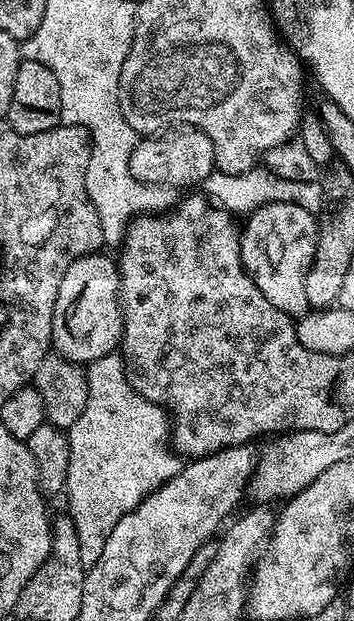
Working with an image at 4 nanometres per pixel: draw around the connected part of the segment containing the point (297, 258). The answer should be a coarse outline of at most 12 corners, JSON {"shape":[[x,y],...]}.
{"shape":[[288,202],[250,212],[242,264],[264,298],[306,315],[315,213]]}

